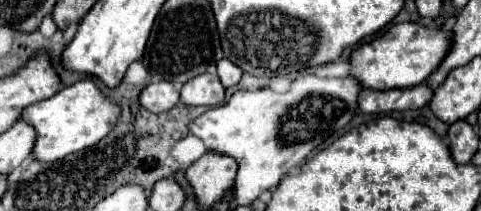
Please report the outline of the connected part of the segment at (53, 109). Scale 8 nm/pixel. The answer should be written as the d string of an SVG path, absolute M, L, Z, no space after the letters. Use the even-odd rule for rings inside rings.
M79 80L71 86L65 86L49 100L41 100L37 104L31 104L21 114L27 124L31 124L37 132L37 142L33 152L41 162L55 162L59 158L65 158L67 154L81 152L85 148L95 146L101 138L105 138L111 128L121 118L121 106L105 96L93 80Z

